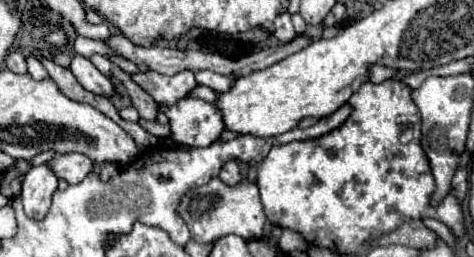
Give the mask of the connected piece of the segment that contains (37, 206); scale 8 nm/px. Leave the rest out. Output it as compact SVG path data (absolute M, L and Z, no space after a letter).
M47 163L31 167L23 179L21 189L21 201L25 213L33 219L45 217L45 213L49 211L49 201L55 191L57 191L57 177L51 171L51 167Z

